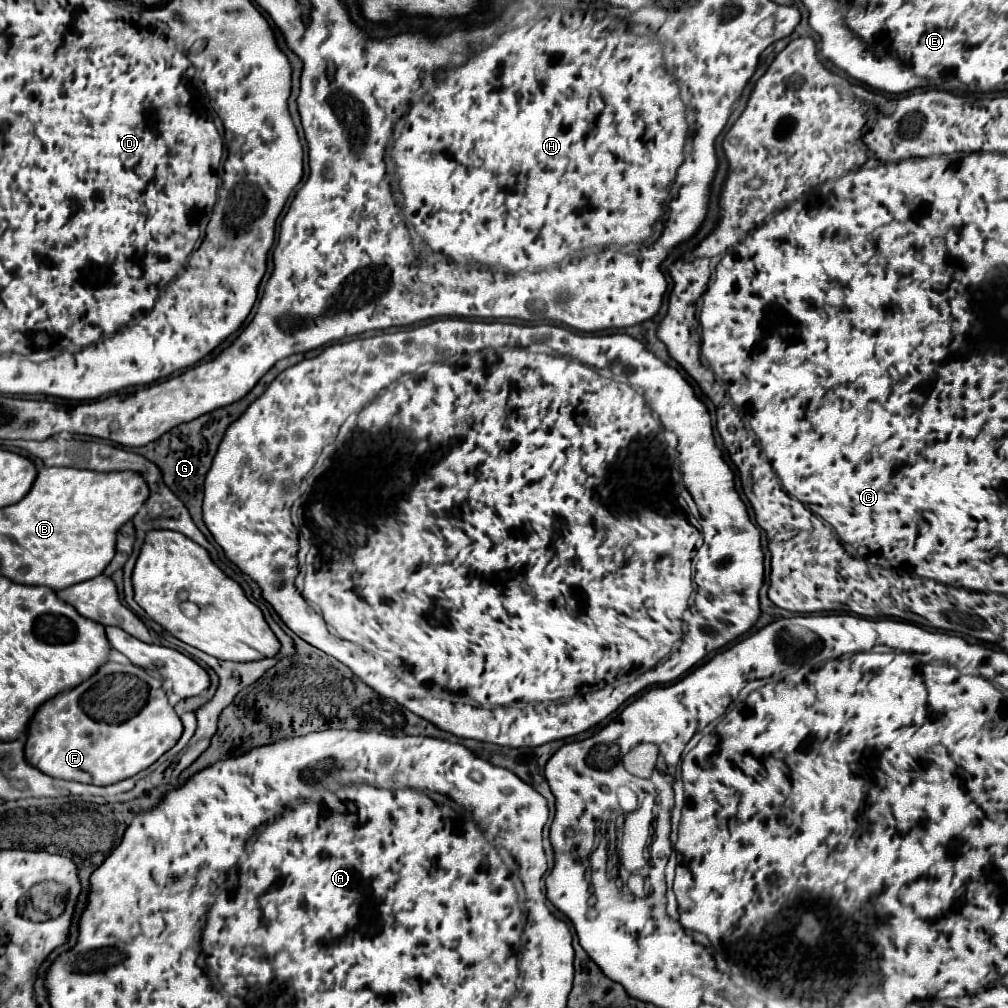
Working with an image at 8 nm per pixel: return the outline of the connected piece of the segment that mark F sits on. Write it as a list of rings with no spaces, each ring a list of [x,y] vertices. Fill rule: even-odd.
[[[107,662],[95,672],[95,676],[77,688],[51,698],[37,710],[27,730],[25,758],[31,762],[31,766],[43,770],[51,778],[105,786],[135,776],[137,772],[151,766],[159,756],[177,744],[181,734],[183,724],[173,706],[167,702],[163,682],[157,676],[151,676],[139,666]]]

